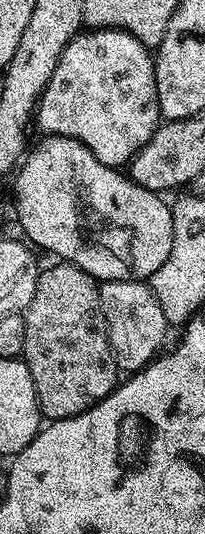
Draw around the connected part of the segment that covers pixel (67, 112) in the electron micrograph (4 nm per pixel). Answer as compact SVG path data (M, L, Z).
M95 29L86 39L83 33L75 36L61 53L57 69L39 98L37 127L47 135L64 135L81 141L95 154L97 161L107 167L123 169L135 158L135 154L153 137L161 122L159 98L155 84L155 60L152 52L127 31Z

